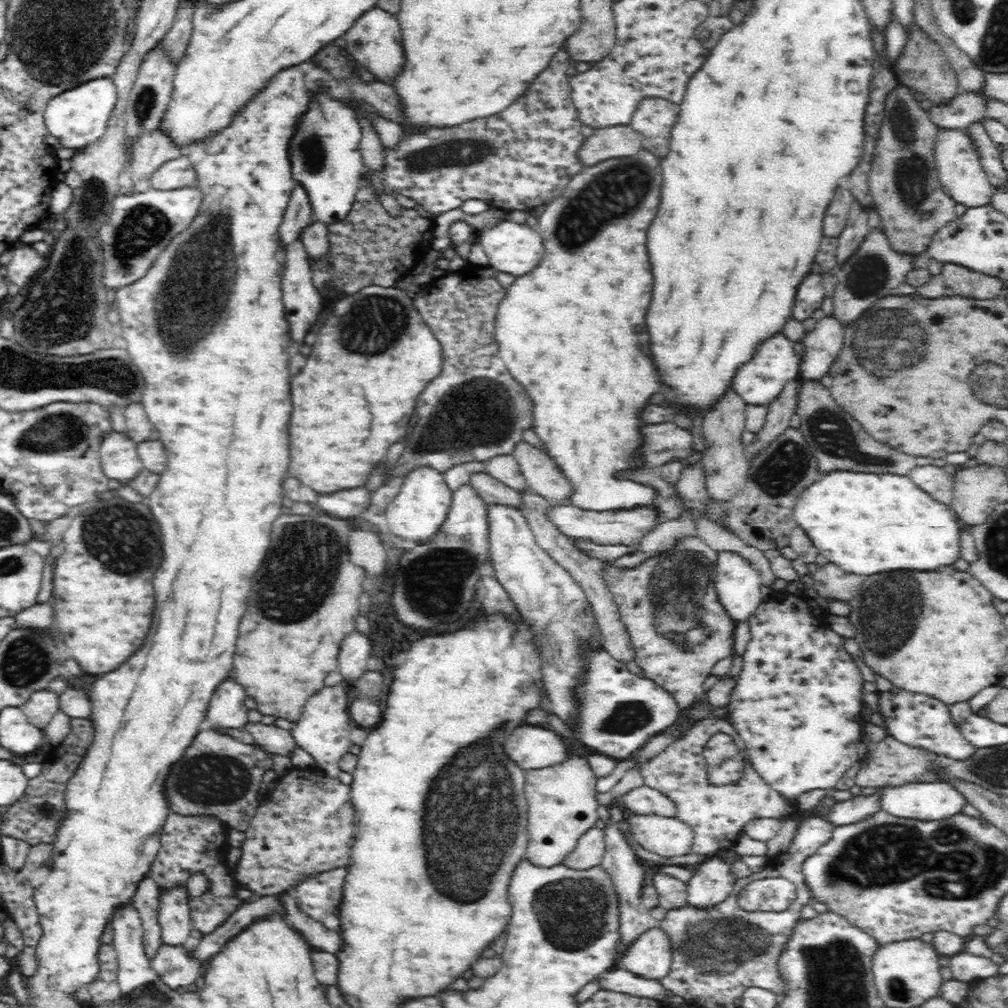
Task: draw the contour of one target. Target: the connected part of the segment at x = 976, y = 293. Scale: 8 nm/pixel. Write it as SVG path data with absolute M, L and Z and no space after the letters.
M946 263L940 273L945 283L964 298L976 300L995 299L1003 290L1003 280L972 269Z

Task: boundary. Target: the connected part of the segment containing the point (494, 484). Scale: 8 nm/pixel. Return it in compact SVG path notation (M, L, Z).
M478 471L471 475L469 484L474 487L476 494L482 498L485 503L493 501L502 501L504 504L520 506L520 492L507 487L504 483L494 478L487 471Z

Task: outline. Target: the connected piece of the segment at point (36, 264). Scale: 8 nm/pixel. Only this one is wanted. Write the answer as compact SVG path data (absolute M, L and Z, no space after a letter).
M17 244L13 251L13 259L7 266L6 281L14 282L19 288L26 288L33 282L32 278L48 266L48 259L29 244Z

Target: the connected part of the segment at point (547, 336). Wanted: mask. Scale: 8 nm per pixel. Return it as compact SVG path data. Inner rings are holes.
M644 150L644 160L640 160L638 154L640 151L630 158L612 158L585 168L578 176L572 178L572 182L568 184L568 192L564 192L564 196L558 196L556 200L552 200L550 204L544 206L544 211L538 216L538 224L532 226L544 238L544 248L546 248L544 260L542 260L542 264L538 264L536 270L532 270L526 276L516 278L514 284L507 288L504 298L498 304L495 339L500 348L500 358L506 364L506 370L516 378L518 384L524 386L524 390L532 398L532 404L534 404L532 430L542 440L542 444L548 452L547 455L552 458L552 462L556 463L557 470L560 470L561 474L564 474L564 478L568 479L571 489L568 496L565 497L565 504L572 505L580 511L601 513L604 511L650 510L656 516L660 516L660 497L655 485L642 484L636 480L636 477L632 477L634 472L639 474L640 471L648 469L646 465L646 431L644 431L648 424L644 424L640 420L640 412L644 412L644 408L648 406L648 402L654 394L666 390L660 380L658 368L652 360L650 334L646 332L646 312L648 312L648 306L652 300L652 282L654 282L652 268L648 262L648 250L646 250L646 232L648 232L652 220L656 218L658 204L660 204L660 186L664 184L664 178L662 178L662 164L660 164L660 168L650 166L656 160L656 156L652 156L652 152Z

